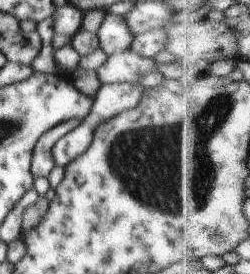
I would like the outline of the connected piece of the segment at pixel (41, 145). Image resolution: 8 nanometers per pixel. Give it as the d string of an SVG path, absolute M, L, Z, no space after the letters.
M74 117L63 121L39 137L39 141L33 148L33 159L31 159L31 174L34 178L49 177L51 170L56 166L51 152L53 146L60 138L79 127L84 120L84 117Z

